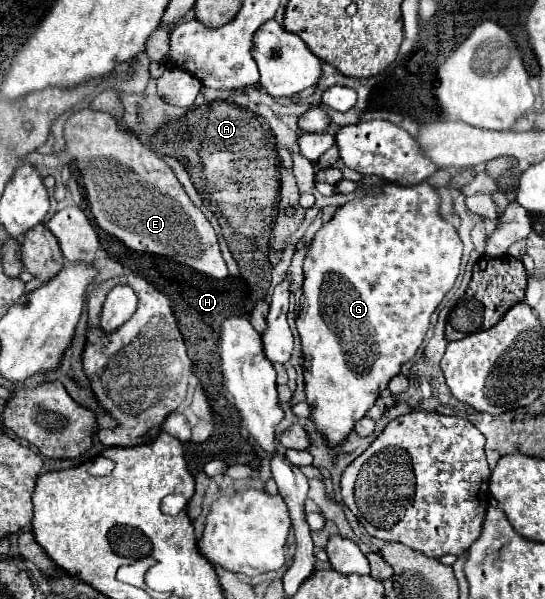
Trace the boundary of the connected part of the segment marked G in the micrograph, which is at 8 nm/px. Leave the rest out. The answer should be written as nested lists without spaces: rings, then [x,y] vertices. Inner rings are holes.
[[[426,182],[414,184],[414,186],[398,186],[398,184],[386,184],[382,188],[382,194],[374,198],[354,198],[346,202],[334,218],[324,224],[306,254],[304,260],[304,286],[302,286],[302,298],[300,298],[300,310],[296,316],[296,328],[302,340],[302,354],[304,354],[304,382],[306,382],[306,400],[312,406],[312,420],[318,426],[318,430],[324,434],[324,438],[330,442],[330,446],[338,446],[348,432],[352,432],[354,424],[364,418],[368,408],[376,402],[380,392],[388,388],[388,382],[400,374],[400,368],[404,362],[408,362],[416,350],[420,348],[428,326],[430,326],[430,316],[436,310],[436,306],[442,302],[446,292],[454,286],[458,272],[460,272],[460,260],[462,260],[462,240],[452,224],[440,218],[438,214],[438,194],[434,188]]]

